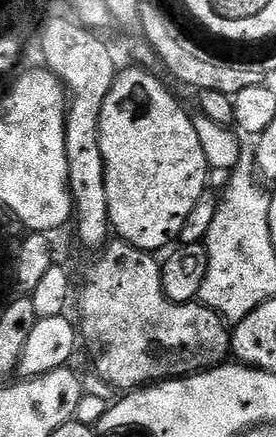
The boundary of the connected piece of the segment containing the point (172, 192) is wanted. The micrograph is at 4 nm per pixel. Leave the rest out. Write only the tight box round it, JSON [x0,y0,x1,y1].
[100,68,208,251]

